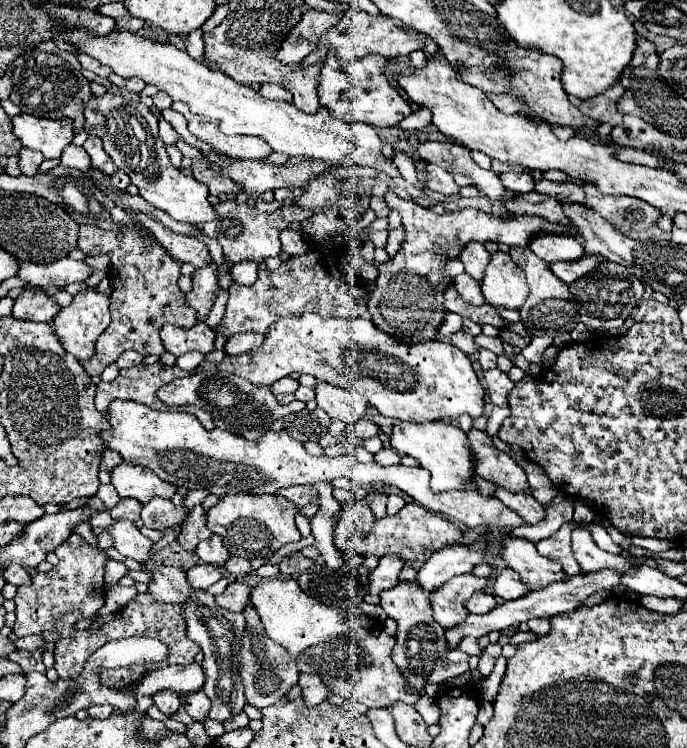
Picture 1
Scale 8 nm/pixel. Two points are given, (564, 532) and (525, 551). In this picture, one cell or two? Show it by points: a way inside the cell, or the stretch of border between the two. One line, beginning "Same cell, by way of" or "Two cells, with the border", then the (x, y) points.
Two cells, with the border (535, 543), (538, 552), (542, 556), (548, 557), (550, 560), (557, 560), (557, 563), (561, 564), (562, 570), (564, 570), (564, 574), (567, 577)

